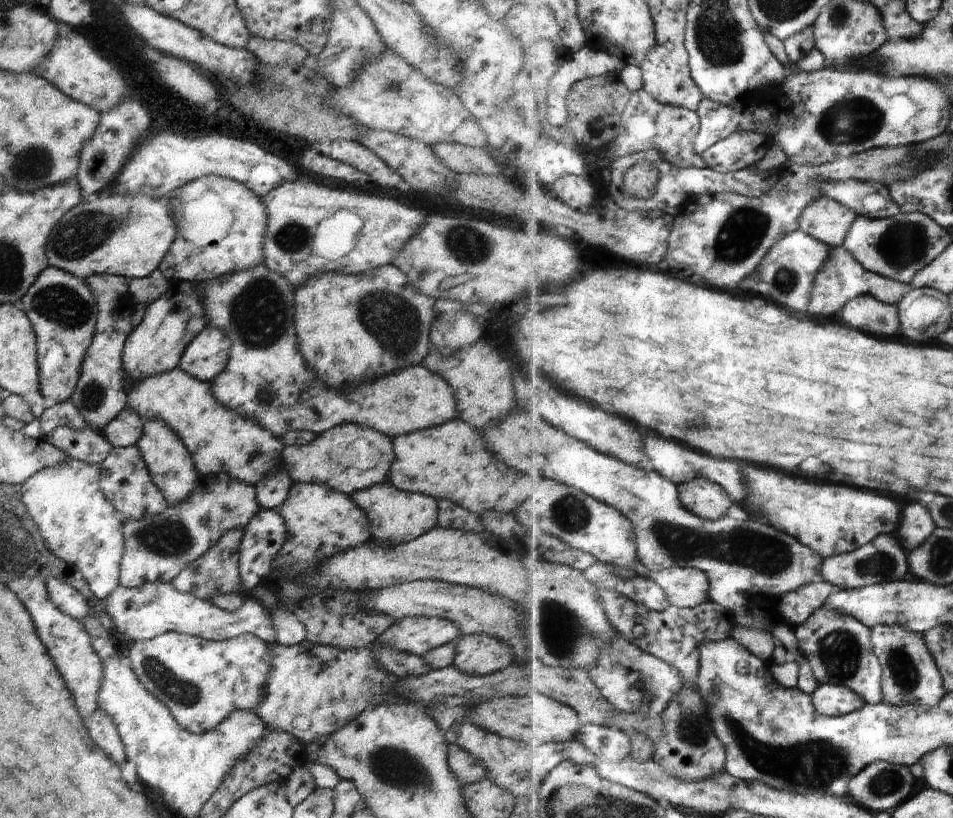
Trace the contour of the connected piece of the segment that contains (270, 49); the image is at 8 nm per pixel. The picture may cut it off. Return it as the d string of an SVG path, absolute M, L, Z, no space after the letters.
M250 37L247 49L260 63L270 66L294 66L301 65L306 57L305 50L297 44L268 40L260 37Z

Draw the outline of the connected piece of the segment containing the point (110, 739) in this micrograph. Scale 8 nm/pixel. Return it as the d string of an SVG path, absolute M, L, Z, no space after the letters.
M97 709L90 716L90 720L86 722L86 728L88 728L92 740L106 752L106 756L110 760L114 760L114 762L126 760L124 744L122 744L116 726L108 714Z

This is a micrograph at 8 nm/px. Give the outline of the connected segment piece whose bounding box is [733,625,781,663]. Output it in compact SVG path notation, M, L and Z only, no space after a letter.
M737 625L733 638L740 641L761 660L769 663L773 661L774 654L781 649L776 636L766 630L754 630L754 628L744 628L744 626Z

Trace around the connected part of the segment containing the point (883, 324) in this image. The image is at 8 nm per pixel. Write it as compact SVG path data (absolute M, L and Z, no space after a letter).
M872 295L851 300L843 310L848 324L874 336L896 336L903 325L899 305L882 302Z

